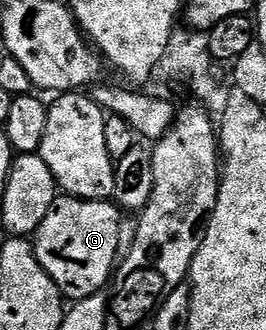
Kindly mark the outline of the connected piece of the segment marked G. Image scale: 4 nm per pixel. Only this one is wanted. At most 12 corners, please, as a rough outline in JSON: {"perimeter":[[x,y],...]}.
{"perimeter":[[57,196],[34,248],[65,298],[101,292],[122,253],[111,200]]}

